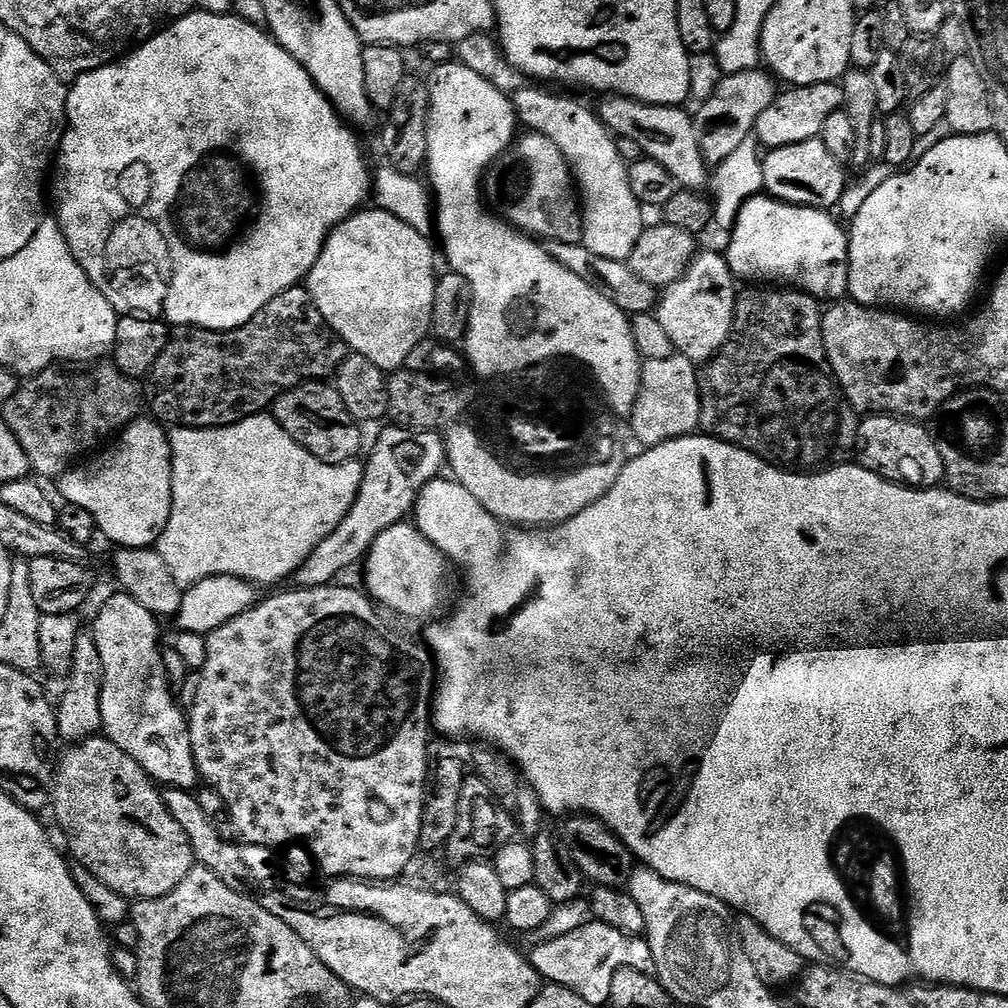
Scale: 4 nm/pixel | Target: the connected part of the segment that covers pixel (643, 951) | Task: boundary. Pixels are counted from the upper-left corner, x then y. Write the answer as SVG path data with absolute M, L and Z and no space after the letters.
M586 923L570 934L562 934L562 938L537 945L530 955L530 963L536 969L537 977L544 979L545 976L549 985L568 988L589 1006L609 1003L610 982L616 972L637 968L639 972L647 973L652 968L652 951L647 939L620 932L602 923Z

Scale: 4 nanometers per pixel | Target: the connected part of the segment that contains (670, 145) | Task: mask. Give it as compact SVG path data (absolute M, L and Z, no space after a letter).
M608 94L603 97L604 105L598 111L599 119L605 128L617 137L625 136L638 146L642 146L645 157L657 162L672 175L677 185L684 190L700 190L703 184L710 180L710 168L704 159L700 149L700 134L691 115L687 116L680 106L669 106L666 104L642 104L639 100L632 99L631 96L622 96L619 94Z

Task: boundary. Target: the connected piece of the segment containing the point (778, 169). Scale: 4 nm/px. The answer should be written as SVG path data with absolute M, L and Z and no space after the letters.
M819 138L807 140L794 146L786 146L785 148L773 148L763 157L762 163L764 166L763 187L766 189L767 195L785 204L807 206L810 208L828 206L824 204L835 205L846 187L844 172L840 169L843 168L841 161L836 160L830 154L830 150L826 150L826 146Z

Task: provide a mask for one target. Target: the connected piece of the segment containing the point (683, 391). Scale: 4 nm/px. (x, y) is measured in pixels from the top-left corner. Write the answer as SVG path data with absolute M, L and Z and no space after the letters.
M671 354L665 360L652 360L643 365L640 373L640 393L636 405L632 407L632 432L640 446L655 446L677 440L683 436L691 436L700 428L700 393L698 391L698 368L685 356Z

